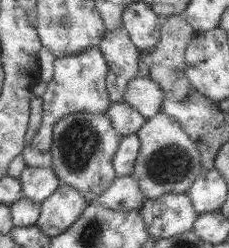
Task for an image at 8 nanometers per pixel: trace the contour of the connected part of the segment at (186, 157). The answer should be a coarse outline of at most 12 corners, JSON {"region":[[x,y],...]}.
{"region":[[163,111],[136,134],[132,176],[146,197],[187,193],[204,169],[190,134]]}

